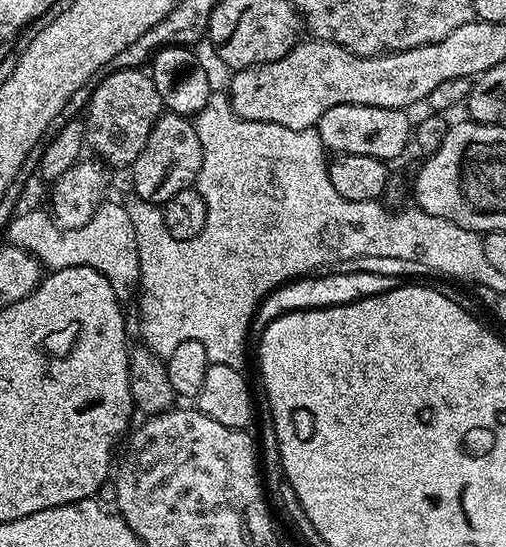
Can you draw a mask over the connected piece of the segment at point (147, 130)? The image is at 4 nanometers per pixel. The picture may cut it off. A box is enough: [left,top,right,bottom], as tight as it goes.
[83,67,163,170]

